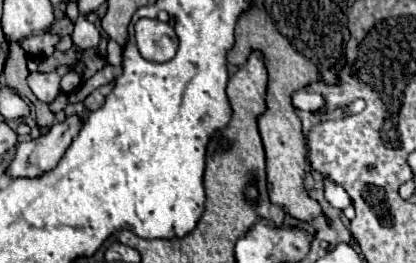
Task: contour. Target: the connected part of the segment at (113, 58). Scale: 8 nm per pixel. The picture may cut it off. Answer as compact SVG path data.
M108 40L106 60L108 60L108 64L112 64L112 66L120 66L120 64L122 64L122 48L120 48L114 40Z

